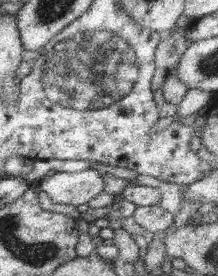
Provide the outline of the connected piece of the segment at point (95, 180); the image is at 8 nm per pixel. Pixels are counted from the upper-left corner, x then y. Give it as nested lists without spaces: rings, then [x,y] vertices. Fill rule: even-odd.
[[[94,169],[74,173],[57,171],[52,176],[42,178],[39,188],[44,190],[53,202],[77,207],[99,196],[105,183],[102,175]]]

